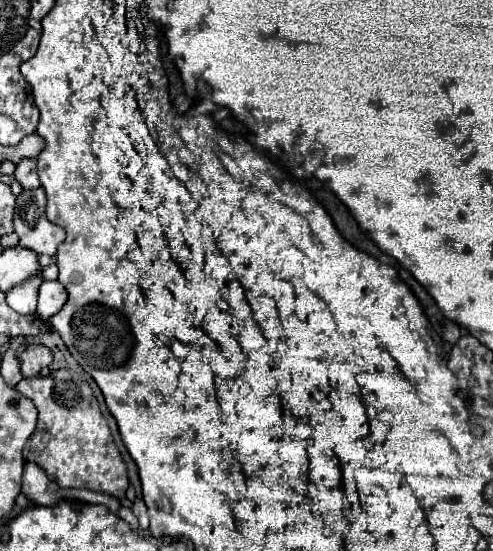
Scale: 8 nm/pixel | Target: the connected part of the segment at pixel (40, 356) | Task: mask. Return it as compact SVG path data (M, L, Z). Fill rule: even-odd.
M28 345L18 359L24 377L38 377L40 371L52 363L52 351L44 345Z

